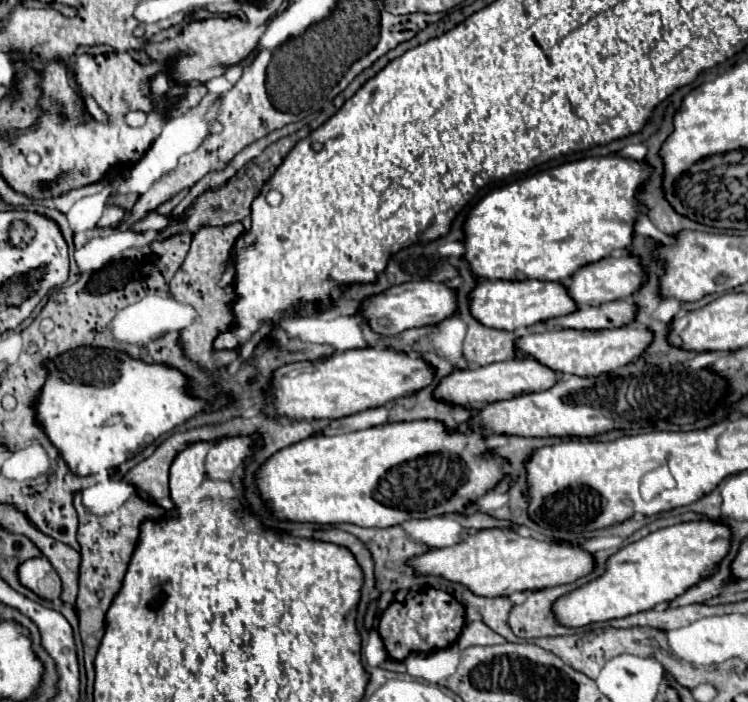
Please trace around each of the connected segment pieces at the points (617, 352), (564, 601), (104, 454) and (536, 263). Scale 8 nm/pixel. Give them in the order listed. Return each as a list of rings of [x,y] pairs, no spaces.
[[[628,324],[614,330],[560,330],[560,332],[534,332],[518,338],[518,350],[546,364],[558,374],[598,376],[612,372],[638,360],[654,342],[654,332],[646,324]]]
[[[710,518],[682,522],[670,528],[656,530],[646,538],[628,544],[608,560],[606,572],[590,584],[562,596],[554,604],[558,622],[580,628],[592,622],[606,622],[624,618],[662,602],[670,602],[696,586],[700,580],[718,572],[720,562],[728,556],[732,546],[732,528]]]
[[[78,348],[74,352],[66,352],[58,358],[58,364],[52,364],[50,366],[50,376],[46,380],[46,386],[42,390],[42,396],[38,398],[38,414],[36,414],[36,420],[40,424],[44,424],[46,428],[46,434],[50,436],[50,440],[54,442],[54,446],[62,452],[66,464],[70,464],[70,468],[74,470],[74,474],[78,476],[86,476],[86,474],[92,474],[92,472],[98,472],[98,470],[108,470],[108,468],[116,468],[120,466],[122,462],[126,462],[130,456],[138,454],[140,450],[144,450],[148,444],[152,444],[160,434],[166,434],[170,432],[172,428],[176,428],[178,424],[184,424],[188,418],[192,418],[196,412],[204,410],[204,402],[202,400],[194,400],[194,398],[188,398],[186,392],[186,378],[174,370],[174,368],[166,368],[164,364],[142,364],[140,360],[130,360],[130,356],[122,354],[122,352],[114,352],[114,350],[104,350],[104,348]]]
[[[608,154],[496,188],[470,210],[464,224],[464,258],[478,278],[568,282],[578,268],[632,244],[638,214],[644,212],[636,198],[650,176],[652,166],[646,162]]]

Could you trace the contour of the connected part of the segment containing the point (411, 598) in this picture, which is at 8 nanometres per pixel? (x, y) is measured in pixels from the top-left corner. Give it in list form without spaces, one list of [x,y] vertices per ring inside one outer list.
[[[436,588],[424,592],[408,592],[402,602],[392,602],[380,616],[378,632],[386,652],[394,660],[404,660],[410,652],[428,652],[446,648],[456,642],[466,622],[466,608],[452,594]]]

